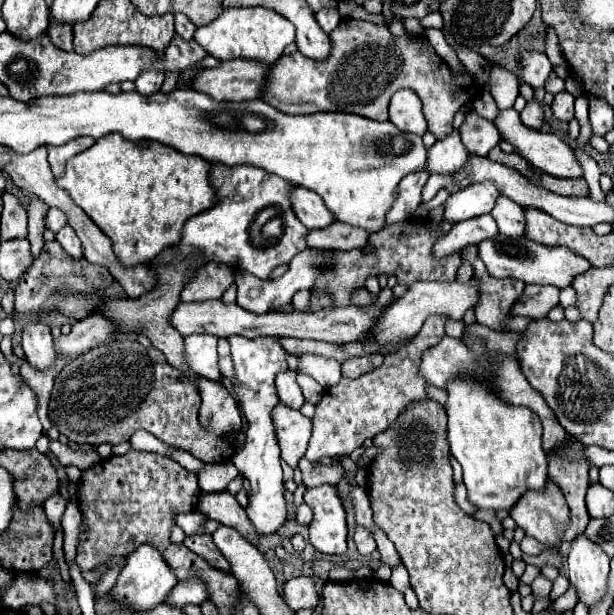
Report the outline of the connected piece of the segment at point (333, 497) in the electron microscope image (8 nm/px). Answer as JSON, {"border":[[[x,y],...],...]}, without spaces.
{"border":[[[319,485],[305,491],[305,503],[313,509],[313,521],[309,525],[309,541],[321,553],[345,553],[347,551],[347,521],[345,507],[341,503],[335,485]]]}

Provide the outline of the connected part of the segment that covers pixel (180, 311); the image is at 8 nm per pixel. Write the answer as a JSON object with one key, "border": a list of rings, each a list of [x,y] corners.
{"border":[[[221,299],[215,301],[203,301],[203,303],[179,303],[175,307],[175,311],[169,317],[169,323],[183,335],[193,335],[193,333],[209,333],[215,337],[231,337],[231,335],[243,335],[249,339],[255,337],[297,337],[297,339],[315,339],[315,341],[327,341],[327,343],[337,343],[337,345],[345,345],[351,341],[361,341],[365,339],[367,331],[373,327],[375,317],[379,315],[383,307],[379,309],[371,309],[371,311],[363,311],[361,307],[341,307],[341,309],[319,309],[319,311],[305,311],[305,313],[297,313],[297,311],[271,311],[265,315],[253,315],[249,311],[243,311],[241,307],[237,307],[237,303],[231,305],[223,305]]]}

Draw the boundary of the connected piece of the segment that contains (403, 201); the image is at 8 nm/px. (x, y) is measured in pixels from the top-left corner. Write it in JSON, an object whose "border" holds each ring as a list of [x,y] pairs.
{"border":[[[415,171],[415,173],[409,173],[399,183],[399,197],[387,215],[387,225],[401,223],[417,211],[417,207],[421,205],[421,189],[427,183],[427,179],[429,179],[427,171]]]}

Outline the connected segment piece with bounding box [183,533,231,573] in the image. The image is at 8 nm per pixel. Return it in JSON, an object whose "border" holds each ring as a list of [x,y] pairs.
{"border":[[[193,535],[193,537],[185,537],[183,541],[185,547],[189,547],[193,553],[197,553],[199,557],[203,557],[211,567],[231,573],[231,563],[221,555],[221,551],[217,549],[217,545],[213,543],[211,535]]]}

